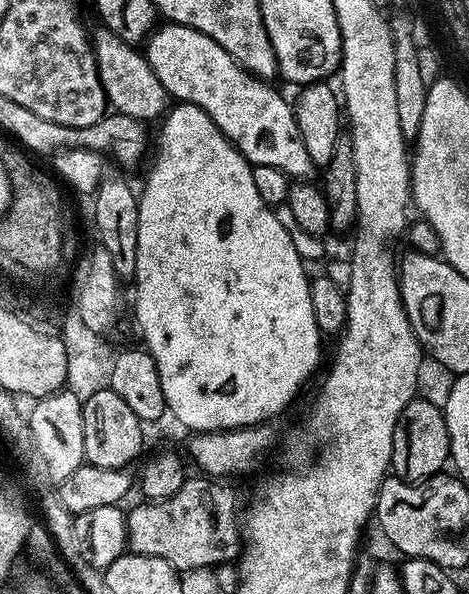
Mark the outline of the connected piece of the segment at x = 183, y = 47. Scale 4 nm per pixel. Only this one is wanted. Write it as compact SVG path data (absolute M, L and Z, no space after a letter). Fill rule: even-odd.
M163 23L155 27L154 31L146 37L144 41L144 55L148 66L160 78L164 86L167 97L184 104L195 104L198 108L203 108L216 122L216 126L221 130L230 143L241 152L245 160L249 160L251 165L270 166L280 170L289 178L298 182L306 182L315 175L316 166L308 158L308 150L304 150L304 142L300 138L300 130L296 126L296 118L291 101L285 100L276 89L273 83L267 82L263 77L253 76L247 68L237 64L208 34L200 34L200 30L192 30L183 24Z

